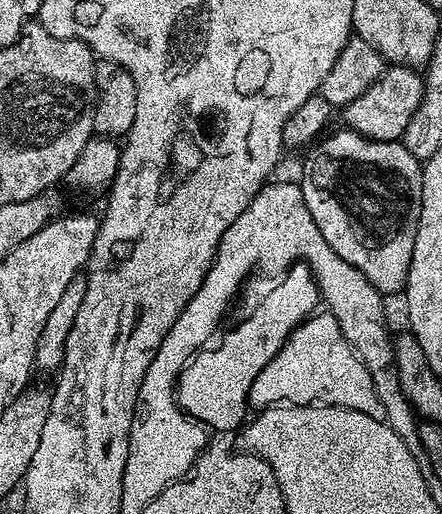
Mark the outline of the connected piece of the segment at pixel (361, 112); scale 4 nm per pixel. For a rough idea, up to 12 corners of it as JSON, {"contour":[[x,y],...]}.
{"contour":[[391,65],[341,107],[348,128],[402,140],[425,79]]}

